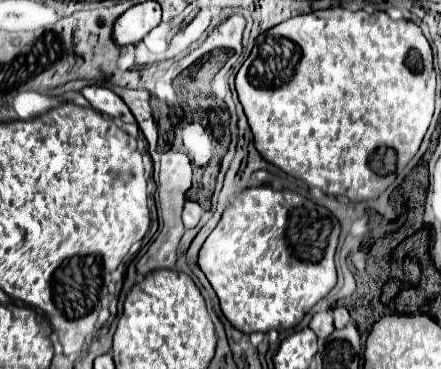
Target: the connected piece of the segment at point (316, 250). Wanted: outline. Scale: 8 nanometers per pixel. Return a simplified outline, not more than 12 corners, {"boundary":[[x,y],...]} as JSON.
{"boundary":[[242,190],[198,266],[244,334],[290,330],[336,284],[336,216]]}

